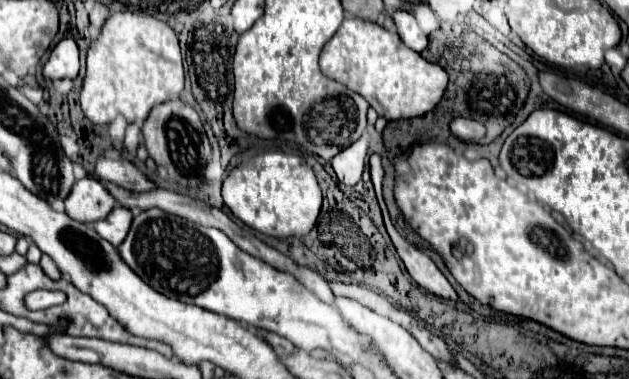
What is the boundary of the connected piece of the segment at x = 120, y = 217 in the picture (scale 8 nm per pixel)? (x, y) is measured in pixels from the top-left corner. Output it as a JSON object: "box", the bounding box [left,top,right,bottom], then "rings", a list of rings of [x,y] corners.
{"box":[94,206,132,246],"rings":[[[116,206],[108,218],[98,220],[94,224],[94,230],[104,240],[112,242],[112,246],[118,246],[126,238],[128,230],[130,230],[130,224],[132,224],[132,212],[128,208],[124,208],[124,206]]]}

